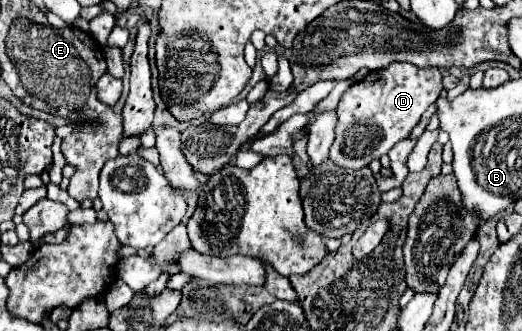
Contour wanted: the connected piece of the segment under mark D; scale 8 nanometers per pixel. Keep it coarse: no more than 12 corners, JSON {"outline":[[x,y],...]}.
{"outline":[[394,62],[336,108],[330,160],[360,170],[408,138],[438,68]]}

